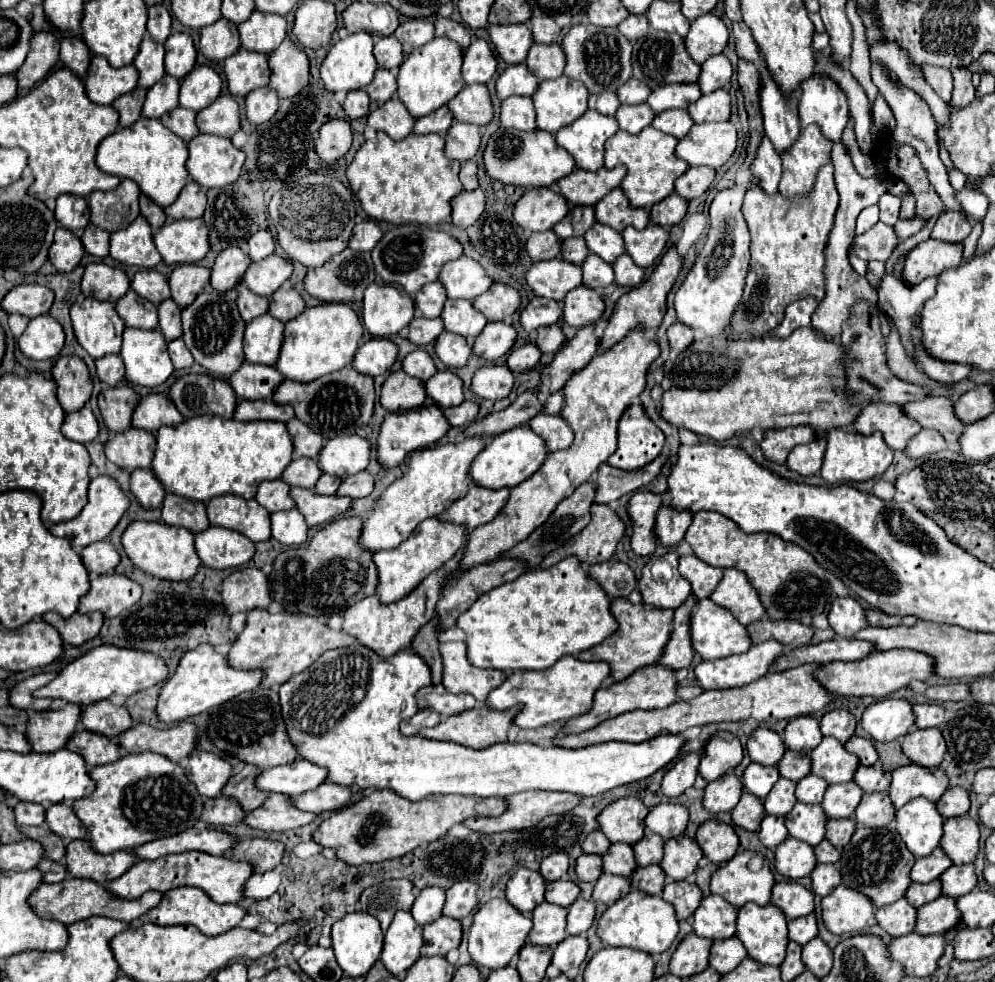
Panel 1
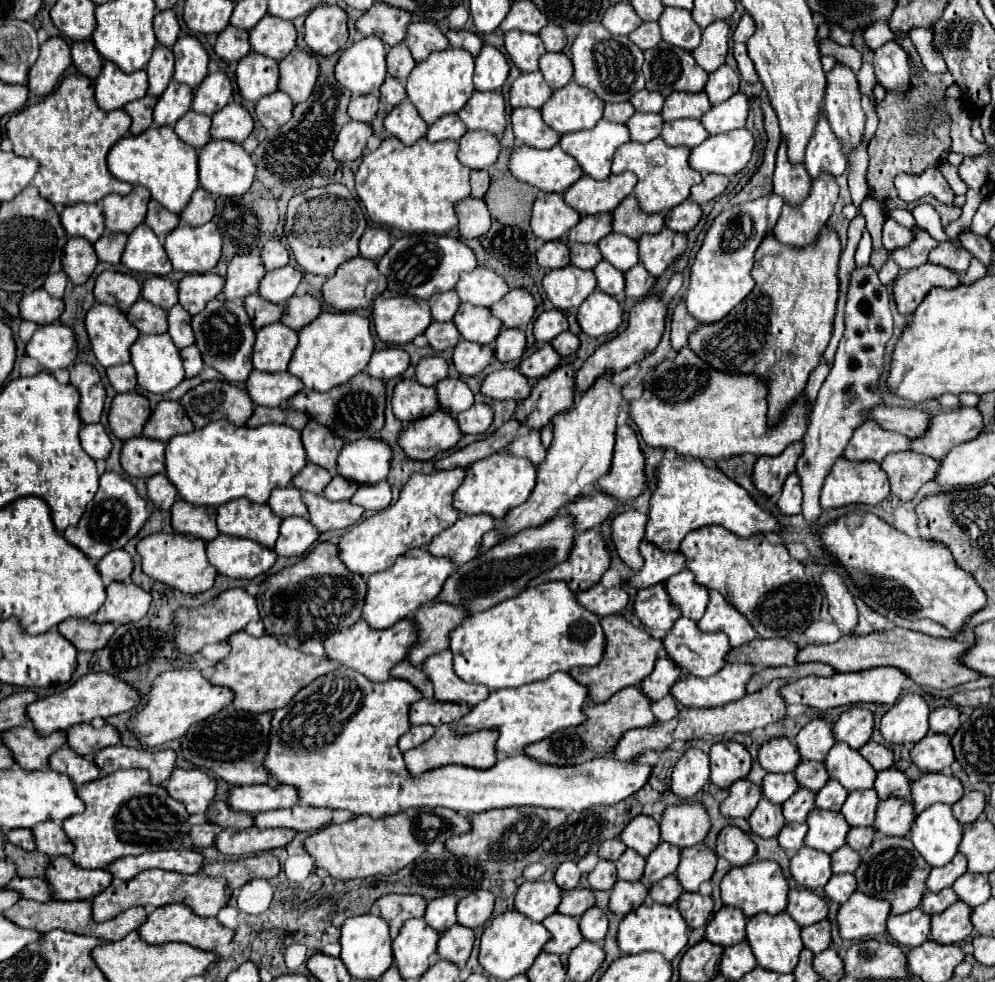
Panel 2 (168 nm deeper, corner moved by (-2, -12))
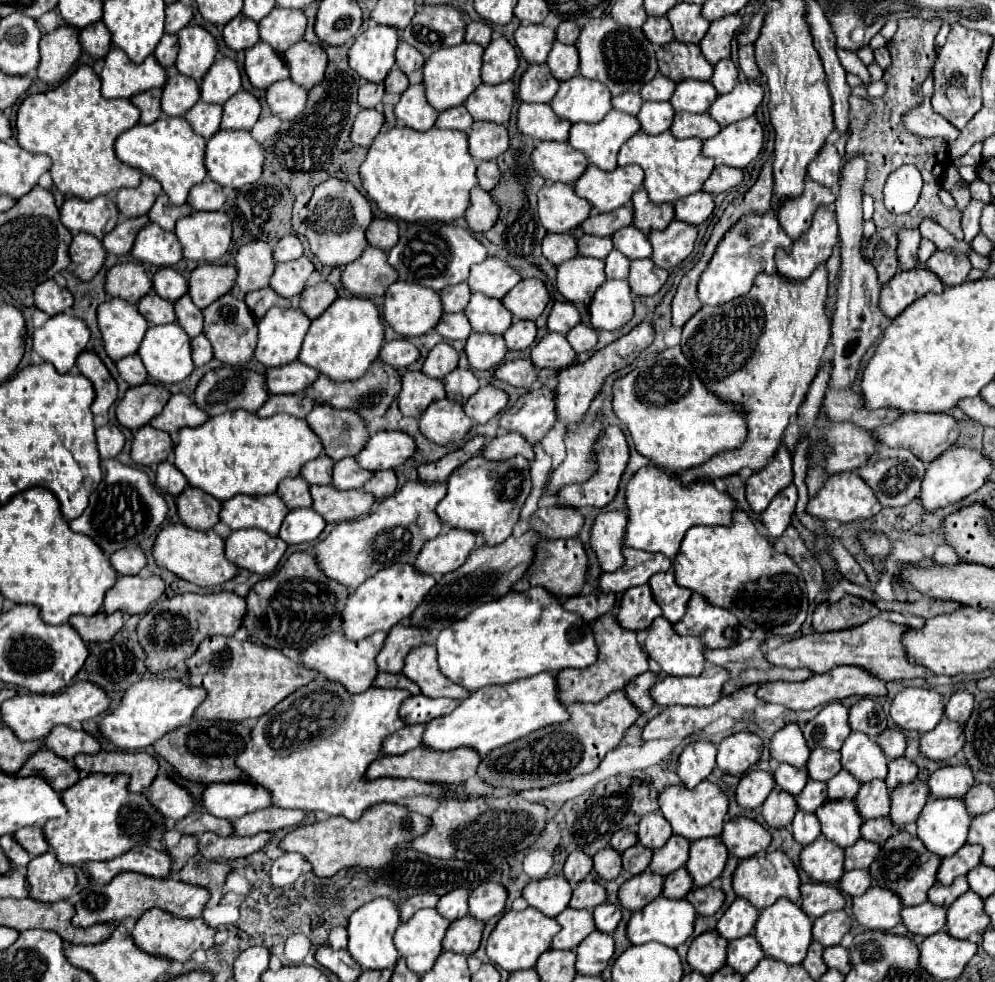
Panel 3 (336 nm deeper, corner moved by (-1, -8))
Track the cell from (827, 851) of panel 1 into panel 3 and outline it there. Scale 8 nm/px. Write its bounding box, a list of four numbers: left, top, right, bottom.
[845,840,879,870]

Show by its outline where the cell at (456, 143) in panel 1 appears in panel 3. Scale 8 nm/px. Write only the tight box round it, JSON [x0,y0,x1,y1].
[469,122,509,160]

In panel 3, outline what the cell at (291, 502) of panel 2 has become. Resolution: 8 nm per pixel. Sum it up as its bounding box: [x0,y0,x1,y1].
[277,476,311,510]

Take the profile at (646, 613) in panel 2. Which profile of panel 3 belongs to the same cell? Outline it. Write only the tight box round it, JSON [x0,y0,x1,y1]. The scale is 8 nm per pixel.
[619,584,661,630]

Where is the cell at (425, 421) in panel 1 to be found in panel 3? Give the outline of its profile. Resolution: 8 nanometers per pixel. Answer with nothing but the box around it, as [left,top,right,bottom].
[419,400,473,444]

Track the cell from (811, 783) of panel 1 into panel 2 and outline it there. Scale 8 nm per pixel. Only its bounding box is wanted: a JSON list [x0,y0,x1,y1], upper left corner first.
[816,780,848,810]

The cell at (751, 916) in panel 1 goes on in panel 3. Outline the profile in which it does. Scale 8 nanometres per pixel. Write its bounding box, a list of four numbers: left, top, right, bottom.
[755,898,813,964]

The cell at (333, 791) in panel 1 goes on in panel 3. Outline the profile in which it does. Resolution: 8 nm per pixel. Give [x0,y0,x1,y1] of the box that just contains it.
[233,808,305,836]

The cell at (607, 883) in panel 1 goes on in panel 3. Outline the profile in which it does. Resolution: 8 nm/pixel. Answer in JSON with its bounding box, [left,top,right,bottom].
[619,872,663,912]

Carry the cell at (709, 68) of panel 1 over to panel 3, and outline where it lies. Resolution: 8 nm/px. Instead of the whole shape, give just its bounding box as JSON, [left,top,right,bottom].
[709,58,739,94]

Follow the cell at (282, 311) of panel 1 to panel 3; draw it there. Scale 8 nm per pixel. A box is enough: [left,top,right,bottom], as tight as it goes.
[299,282,337,320]

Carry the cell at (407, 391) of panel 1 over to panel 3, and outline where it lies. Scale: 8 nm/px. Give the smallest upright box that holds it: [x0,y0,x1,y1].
[399,370,445,418]

